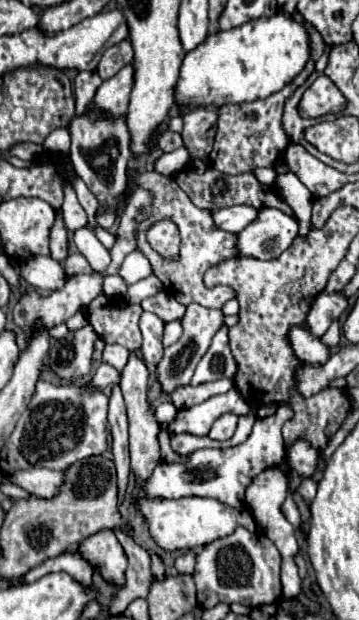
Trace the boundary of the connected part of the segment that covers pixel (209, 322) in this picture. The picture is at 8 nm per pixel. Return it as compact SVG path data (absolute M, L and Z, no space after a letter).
M192 303L192 305L186 307L186 315L182 319L182 325L184 325L182 337L174 345L164 349L164 357L156 365L156 381L160 385L162 395L170 395L174 389L184 387L184 385L190 383L198 361L204 357L204 353L210 347L212 335L224 325L224 315L222 315L220 309L206 309L206 307L200 307L200 305Z

